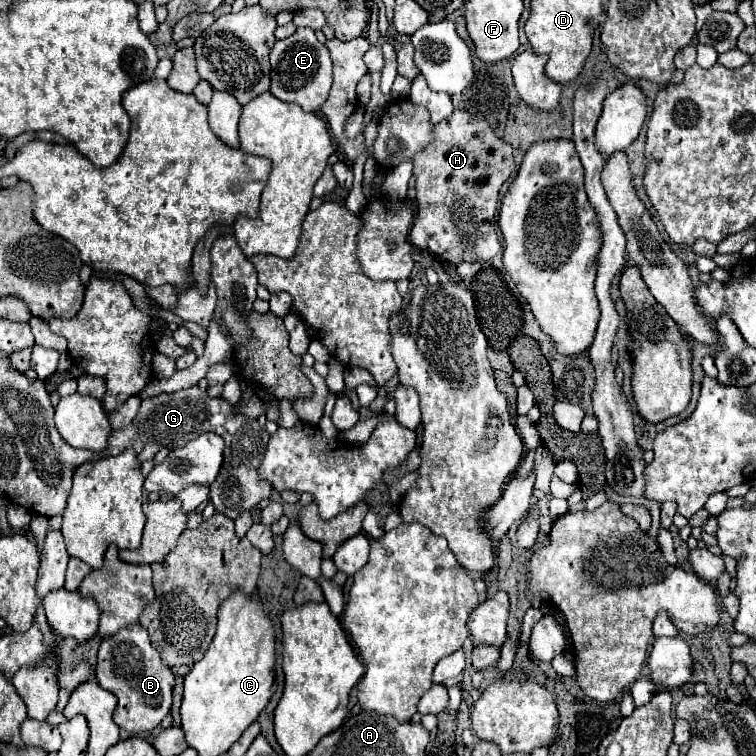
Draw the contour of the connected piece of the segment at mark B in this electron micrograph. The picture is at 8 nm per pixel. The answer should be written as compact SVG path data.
M140 623L122 629L100 643L96 679L104 689L112 691L118 697L114 721L130 735L154 731L160 721L170 713L174 673L168 665L160 661L158 651L150 643L148 631Z

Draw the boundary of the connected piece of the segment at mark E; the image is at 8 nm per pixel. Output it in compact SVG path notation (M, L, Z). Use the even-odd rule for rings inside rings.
M296 29L294 35L278 39L270 51L270 65L270 91L274 97L288 103L296 103L304 111L318 111L322 107L332 87L332 59L326 45L316 39L312 29Z

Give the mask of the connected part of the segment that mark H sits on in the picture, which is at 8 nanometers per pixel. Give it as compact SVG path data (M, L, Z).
M456 109L434 127L434 141L414 157L418 211L410 231L410 243L454 265L464 261L490 261L502 251L502 243L496 235L498 197L502 183L514 173L514 169L512 147L504 139L496 137L494 129L484 119L476 119L468 111Z

